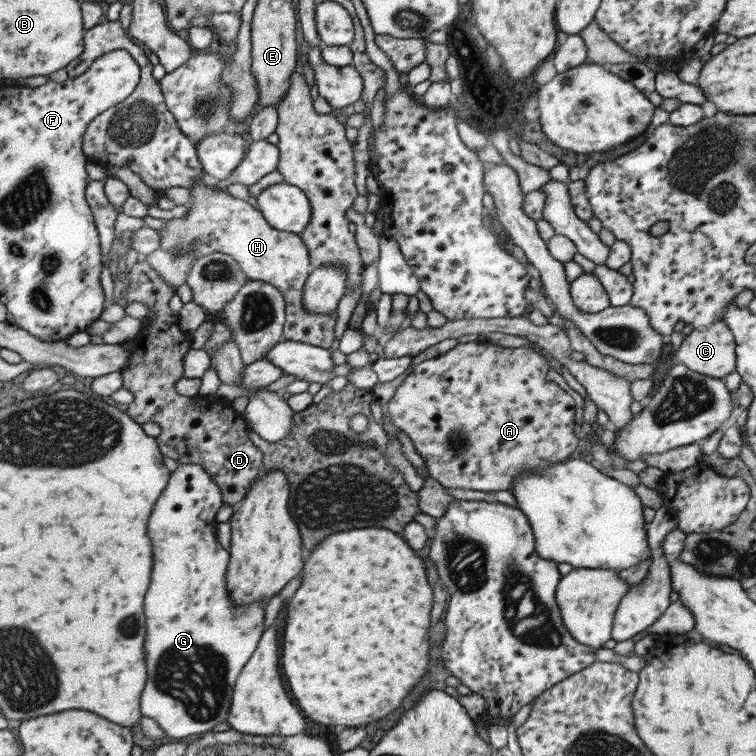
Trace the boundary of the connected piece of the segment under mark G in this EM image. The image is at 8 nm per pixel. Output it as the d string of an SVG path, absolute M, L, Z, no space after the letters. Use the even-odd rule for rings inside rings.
M177 463L175 470L169 473L161 494L155 499L147 520L153 568L143 600L146 681L139 697L139 708L141 715L155 721L170 740L203 734L225 721L235 679L251 657L263 632L266 602L233 605L225 589L229 553L221 548L214 533L218 525L214 520L215 513L222 503L219 487L202 466L197 463Z

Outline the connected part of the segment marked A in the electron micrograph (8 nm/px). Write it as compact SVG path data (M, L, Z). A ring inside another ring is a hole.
M475 341L457 343L453 348L436 357L426 359L416 364L397 388L387 402L387 412L390 422L412 442L417 454L424 458L424 466L428 476L435 479L443 488L462 488L463 490L476 490L491 492L509 490L513 479L525 469L536 471L539 467L548 467L569 458L577 446L577 438L573 433L575 423L575 402L553 382L545 380L549 365L541 355L529 347L499 348L494 344L475 344Z

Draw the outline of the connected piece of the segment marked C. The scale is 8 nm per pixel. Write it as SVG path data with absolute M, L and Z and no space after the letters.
M720 319L707 328L693 328L673 358L693 372L723 379L735 370L735 345L729 327Z

